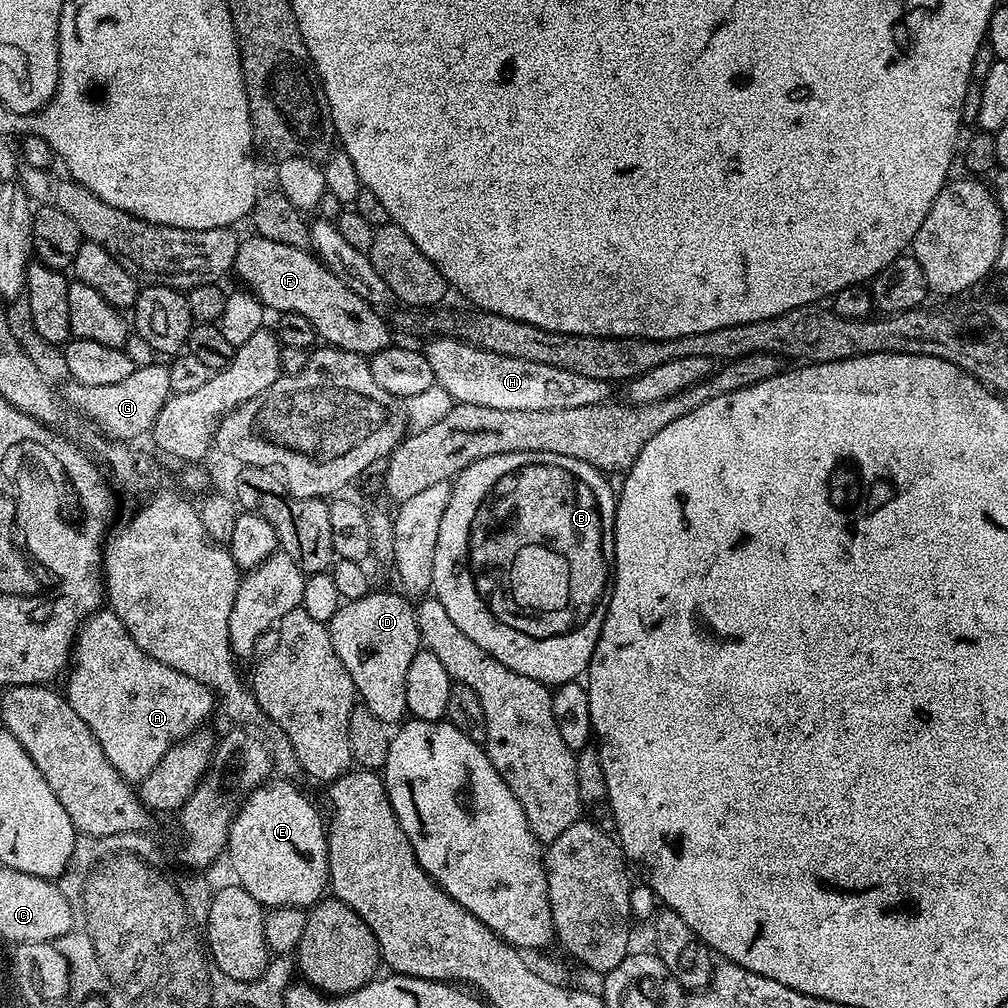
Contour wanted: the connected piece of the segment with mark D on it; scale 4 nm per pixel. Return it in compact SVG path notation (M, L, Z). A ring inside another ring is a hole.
M375 592L341 603L326 627L334 652L350 674L361 703L390 726L407 713L405 676L422 641L413 603L398 592Z

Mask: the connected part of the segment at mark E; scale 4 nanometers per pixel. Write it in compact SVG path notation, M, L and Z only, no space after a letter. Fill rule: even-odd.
M276 778L255 788L241 804L228 835L226 856L232 859L232 868L237 876L235 879L265 909L282 906L307 909L325 895L330 884L325 821L322 816L320 820L315 806L292 784L295 783Z

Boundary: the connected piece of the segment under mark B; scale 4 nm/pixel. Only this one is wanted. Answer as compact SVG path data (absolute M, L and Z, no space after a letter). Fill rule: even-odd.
M511 452L476 460L466 466L466 470L462 470L460 475L451 481L451 485L452 493L442 516L434 549L431 591L436 599L442 602L442 606L446 606L446 614L454 618L454 626L458 626L458 630L462 630L466 638L478 642L478 646L482 646L486 654L498 658L502 666L510 666L510 670L526 674L526 678L534 678L549 686L559 686L583 677L588 671L588 663L594 654L602 622L608 613L610 585L614 580L618 496L610 490L607 475L578 458L566 458L562 454Z

